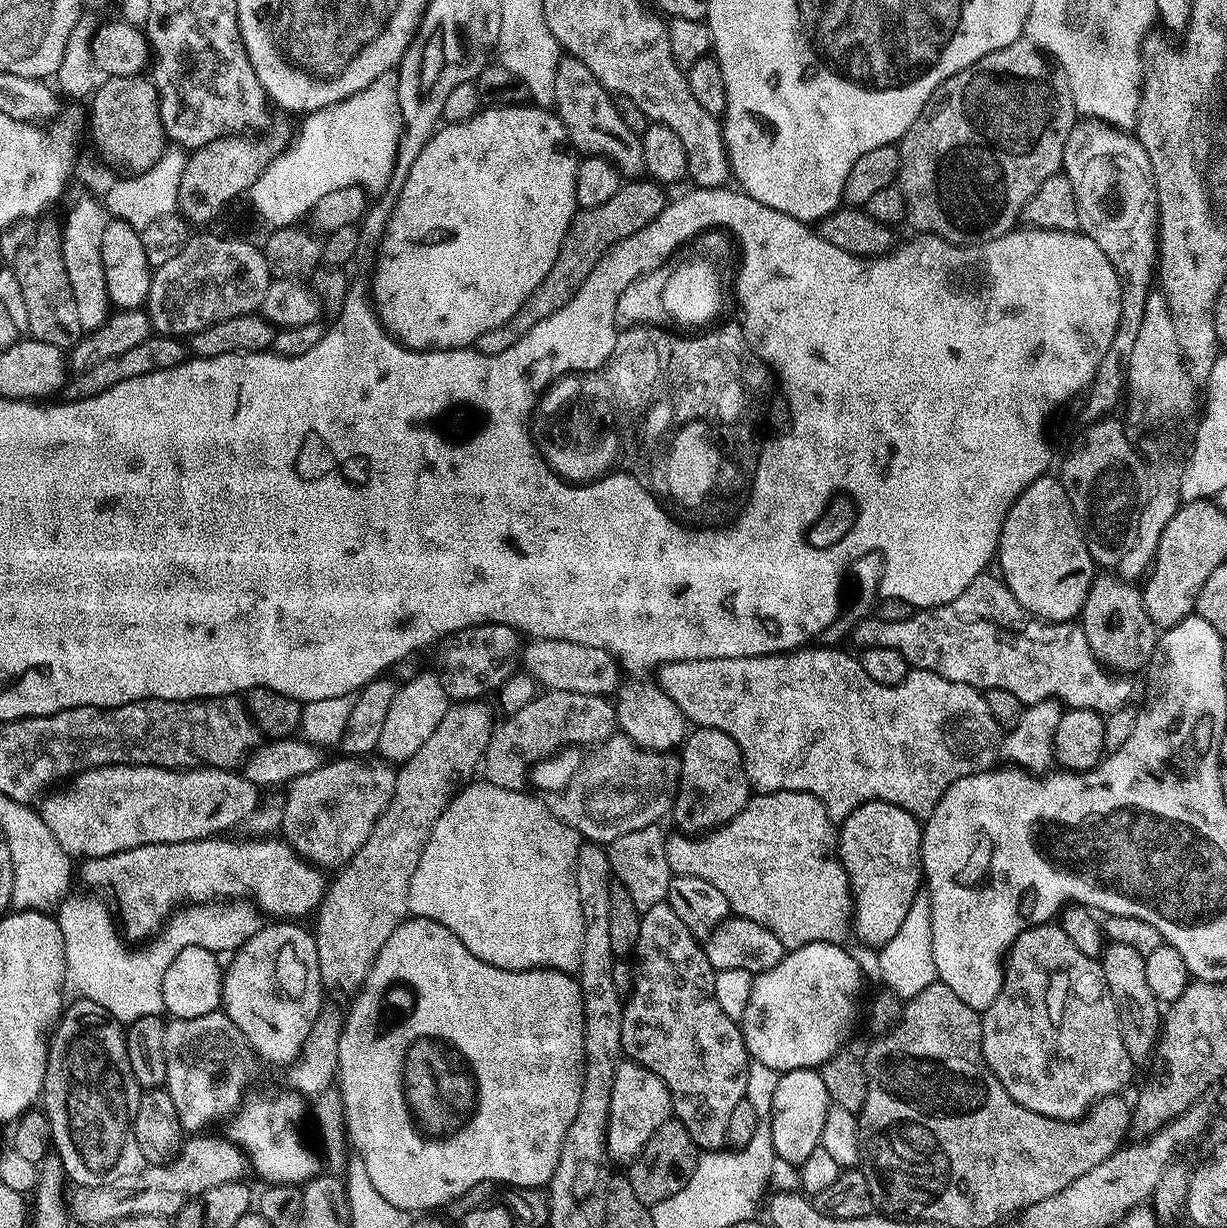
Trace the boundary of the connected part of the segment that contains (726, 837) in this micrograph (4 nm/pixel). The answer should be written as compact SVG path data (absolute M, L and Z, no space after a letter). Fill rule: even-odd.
M765 792L756 794L749 799L747 806L739 812L730 822L713 832L703 834L675 834L665 839L666 858L673 876L693 876L706 878L713 886L718 886L726 897L729 909L742 918L750 918L750 922L758 922L758 926L766 926L780 939L785 950L801 948L814 942L830 942L831 944L844 944L847 936L853 931L852 927L852 887L848 884L848 875L840 861L838 851L838 824L826 814L826 806L814 798L812 792Z

